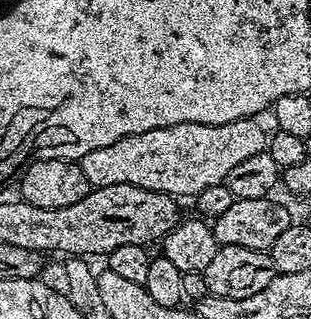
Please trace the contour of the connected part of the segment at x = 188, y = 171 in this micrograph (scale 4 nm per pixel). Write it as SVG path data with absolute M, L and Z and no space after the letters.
M245 117L219 125L180 123L128 135L124 139L116 139L116 143L108 143L108 147L96 147L96 151L88 151L88 155L84 155L80 162L84 179L88 179L95 189L131 185L166 193L175 199L194 199L200 191L204 191L204 187L223 184L228 171L232 171L239 163L245 163L251 155L267 152L268 133L258 123Z

